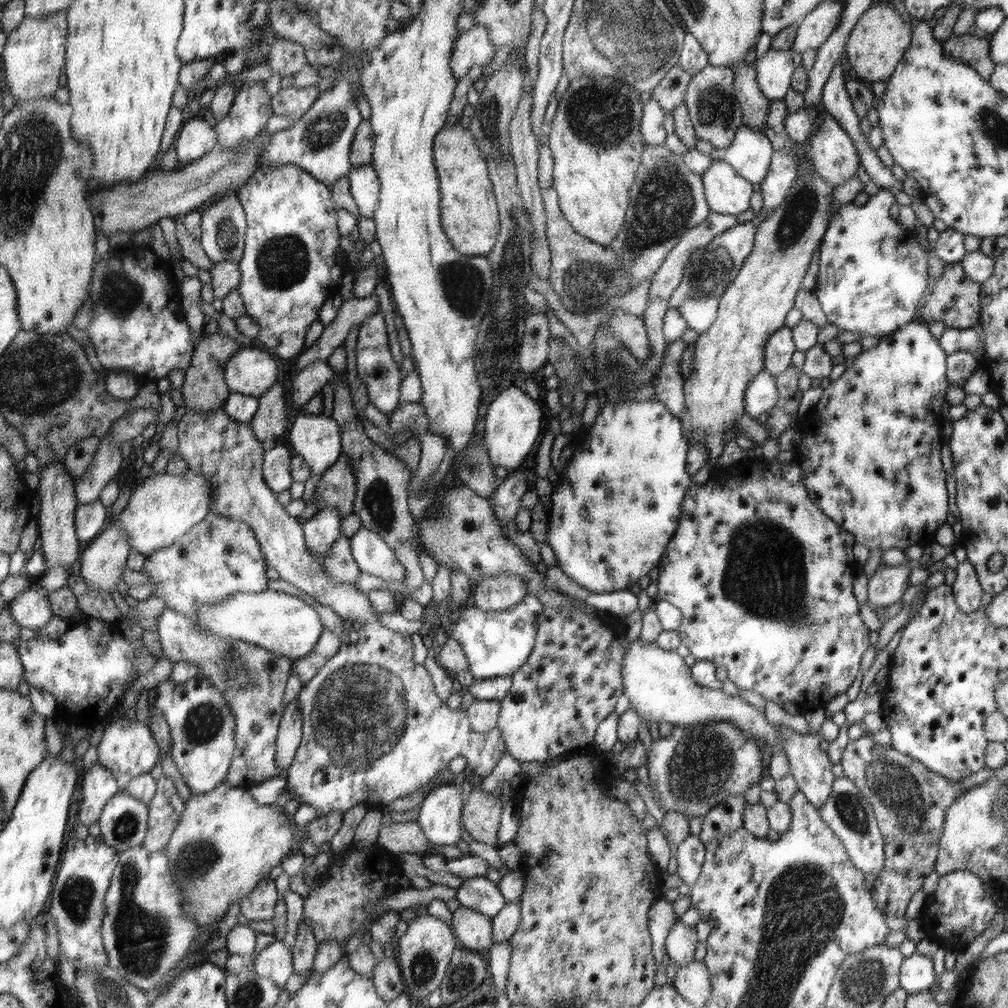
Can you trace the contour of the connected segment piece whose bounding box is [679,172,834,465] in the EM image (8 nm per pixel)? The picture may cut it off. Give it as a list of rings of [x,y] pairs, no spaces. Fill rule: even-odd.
[[[815,172],[805,173],[800,177],[796,177],[796,180],[792,183],[792,186],[788,189],[785,199],[782,204],[775,208],[768,218],[763,218],[758,224],[758,232],[755,234],[755,246],[752,250],[751,256],[744,262],[744,265],[739,270],[738,276],[735,278],[731,286],[719,297],[719,307],[717,310],[717,317],[712,323],[712,326],[705,332],[701,333],[697,341],[694,344],[694,362],[692,374],[683,382],[684,404],[685,413],[679,418],[683,422],[683,434],[686,435],[688,446],[693,444],[703,444],[708,449],[708,464],[713,465],[719,456],[722,455],[722,444],[724,444],[724,434],[728,430],[734,428],[734,424],[739,422],[739,418],[744,414],[744,401],[746,400],[745,394],[749,382],[753,380],[758,374],[766,369],[766,344],[770,340],[772,334],[777,330],[782,329],[785,326],[786,315],[792,307],[795,306],[796,294],[802,286],[802,278],[806,274],[806,268],[810,264],[810,258],[814,253],[819,250],[819,246],[822,244],[824,233],[827,232],[827,222],[830,216],[827,210],[831,207],[833,186],[829,182],[826,182],[821,176],[818,176]]]

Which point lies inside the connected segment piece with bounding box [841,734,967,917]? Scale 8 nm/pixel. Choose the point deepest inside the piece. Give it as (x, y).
(909, 800)

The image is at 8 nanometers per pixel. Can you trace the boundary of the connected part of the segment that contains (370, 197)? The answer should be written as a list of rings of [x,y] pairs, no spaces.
[[[370,165],[352,168],[346,174],[349,178],[350,192],[359,208],[359,216],[373,218],[375,210],[379,206],[380,181],[375,167]]]

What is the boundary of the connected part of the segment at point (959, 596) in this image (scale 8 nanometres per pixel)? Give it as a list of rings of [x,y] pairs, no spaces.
[[[959,562],[955,568],[957,577],[951,590],[954,596],[956,605],[965,613],[978,611],[982,609],[982,595],[985,591],[982,589],[982,584],[979,582],[977,572],[971,562]]]

